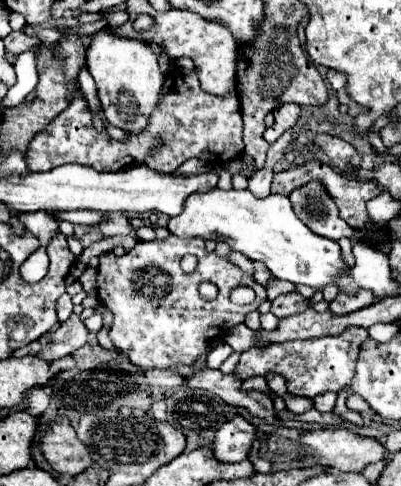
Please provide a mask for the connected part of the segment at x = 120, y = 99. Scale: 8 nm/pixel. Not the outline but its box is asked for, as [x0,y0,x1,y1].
[87,30,163,134]

